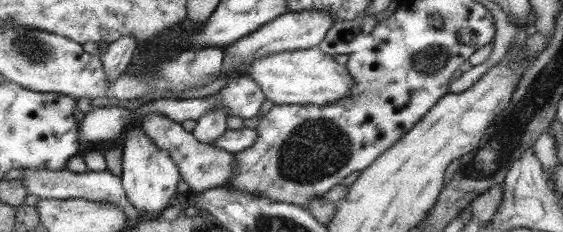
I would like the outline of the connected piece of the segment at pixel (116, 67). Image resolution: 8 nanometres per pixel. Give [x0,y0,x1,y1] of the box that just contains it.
[100,35,140,79]

